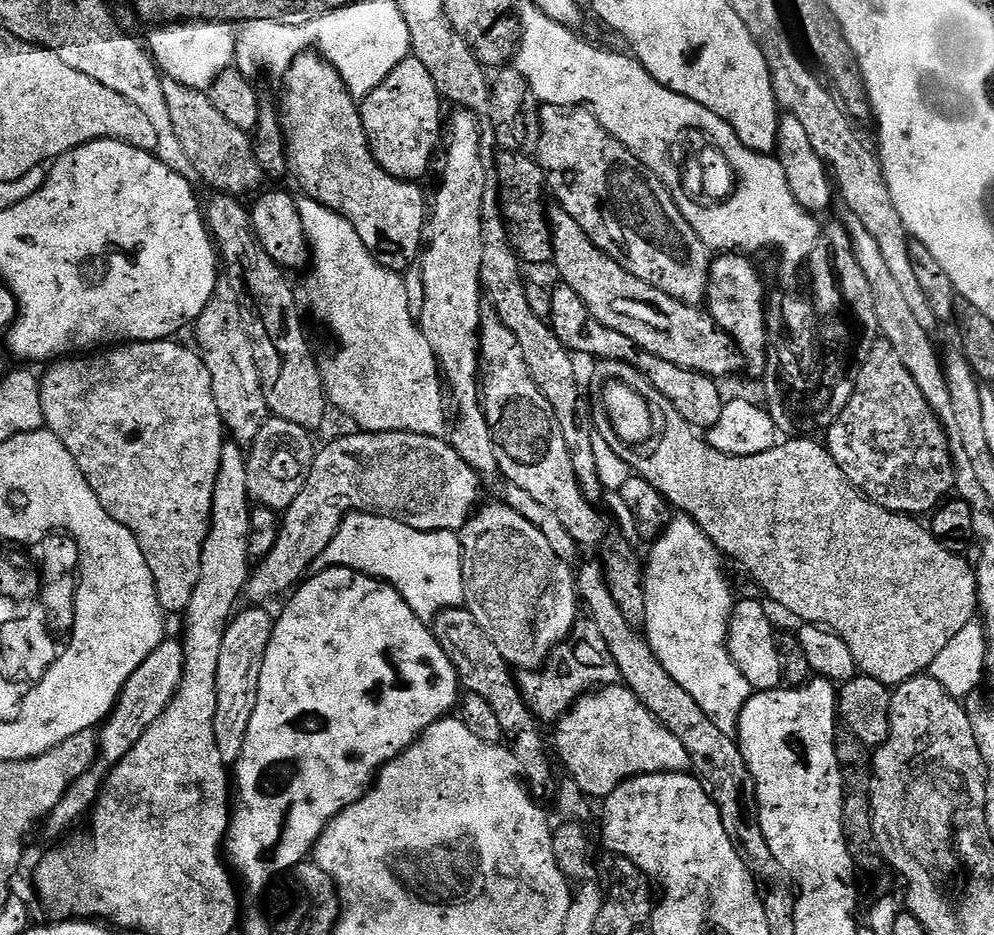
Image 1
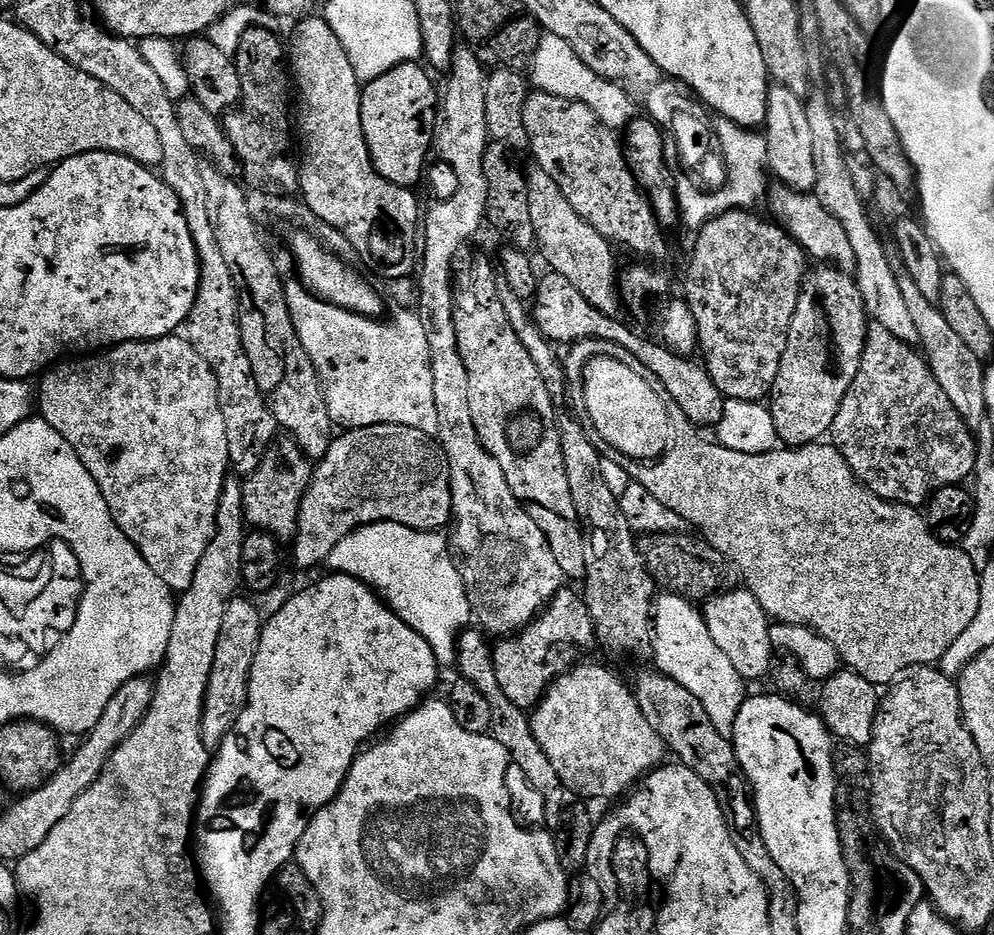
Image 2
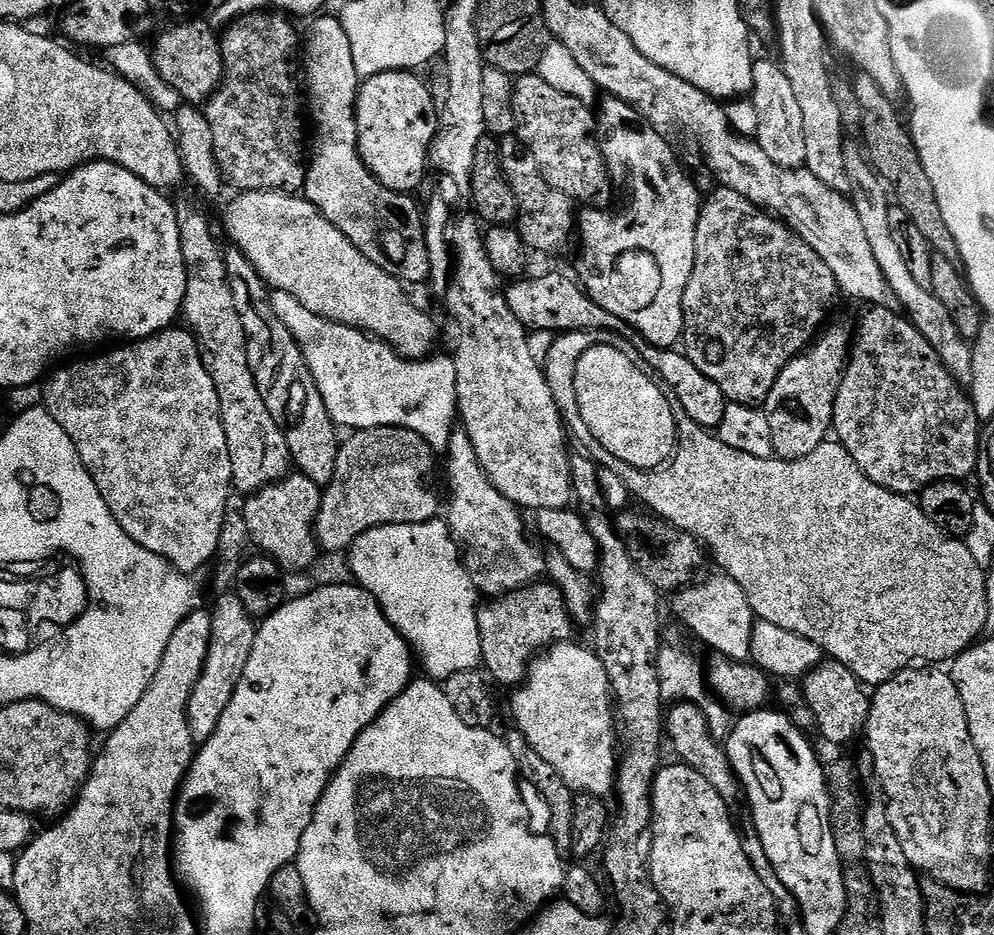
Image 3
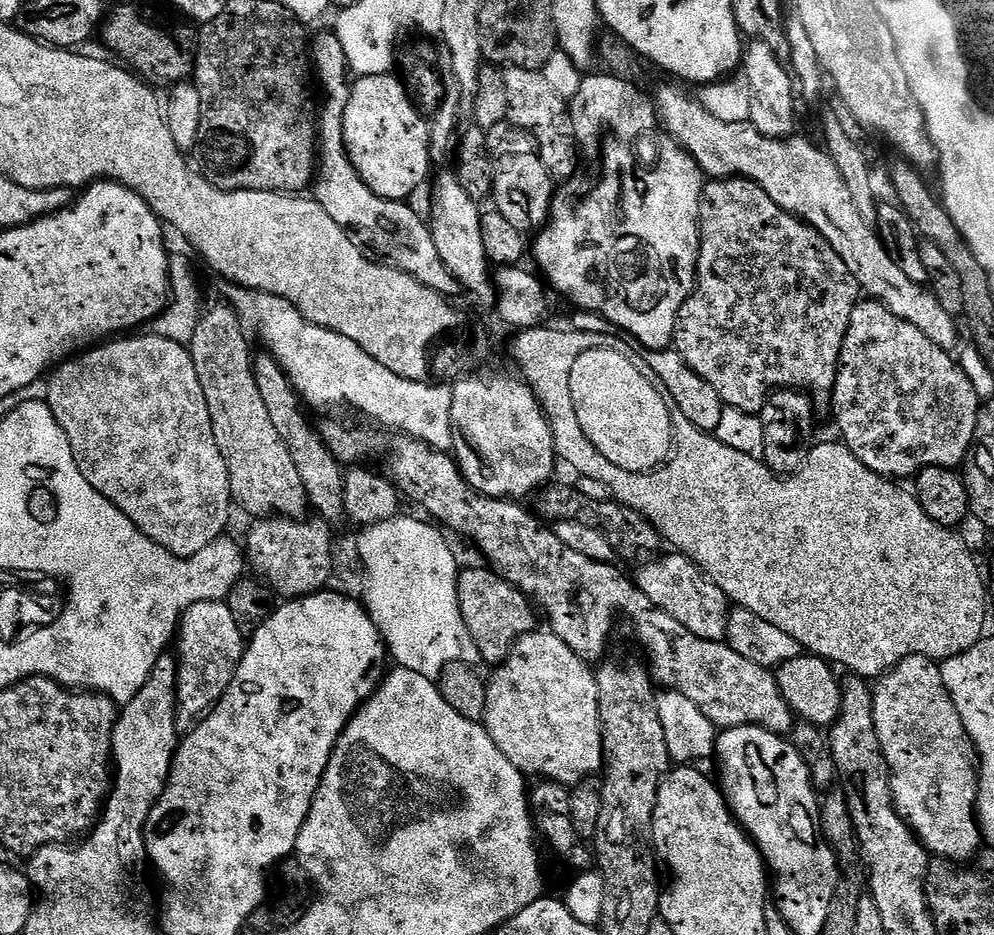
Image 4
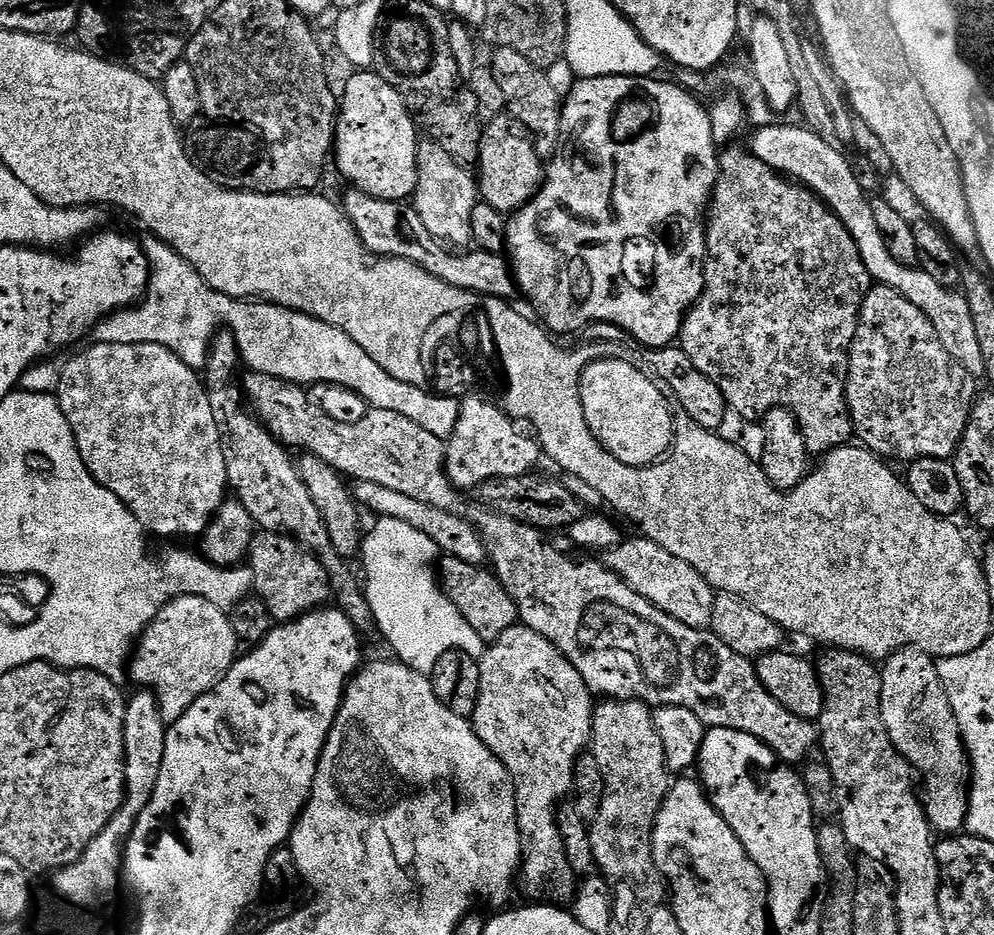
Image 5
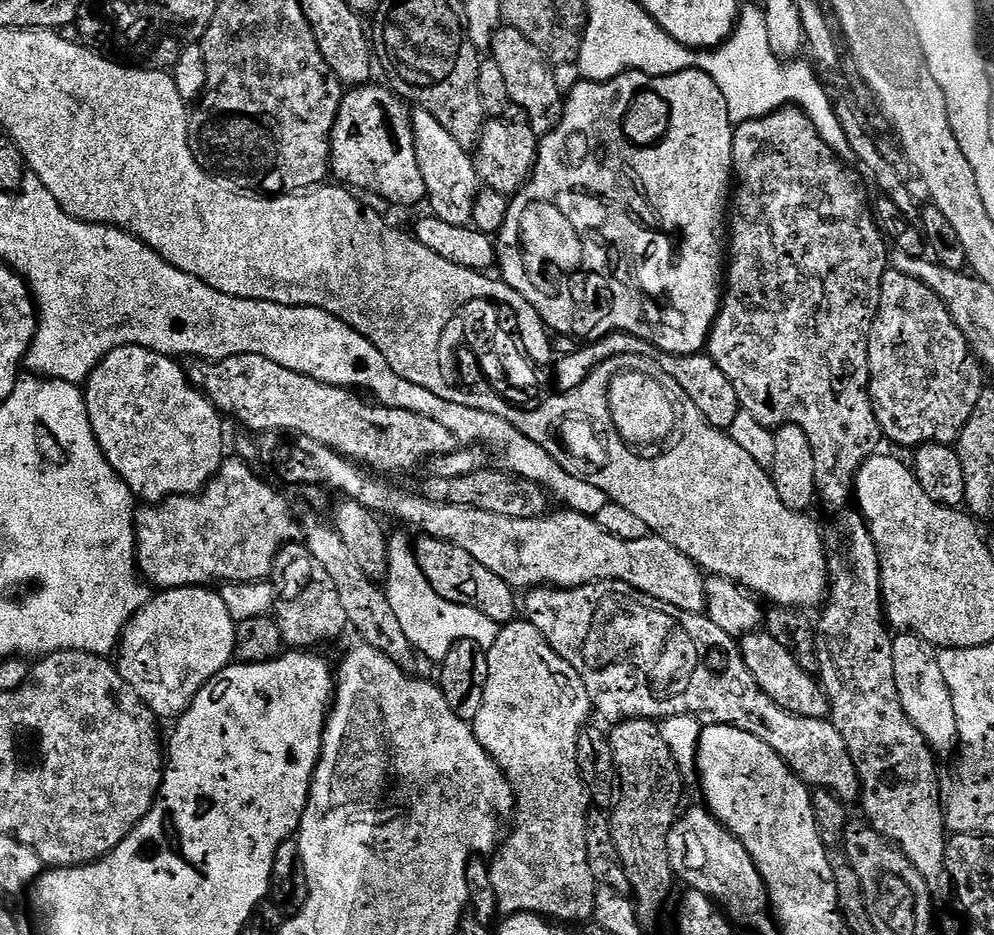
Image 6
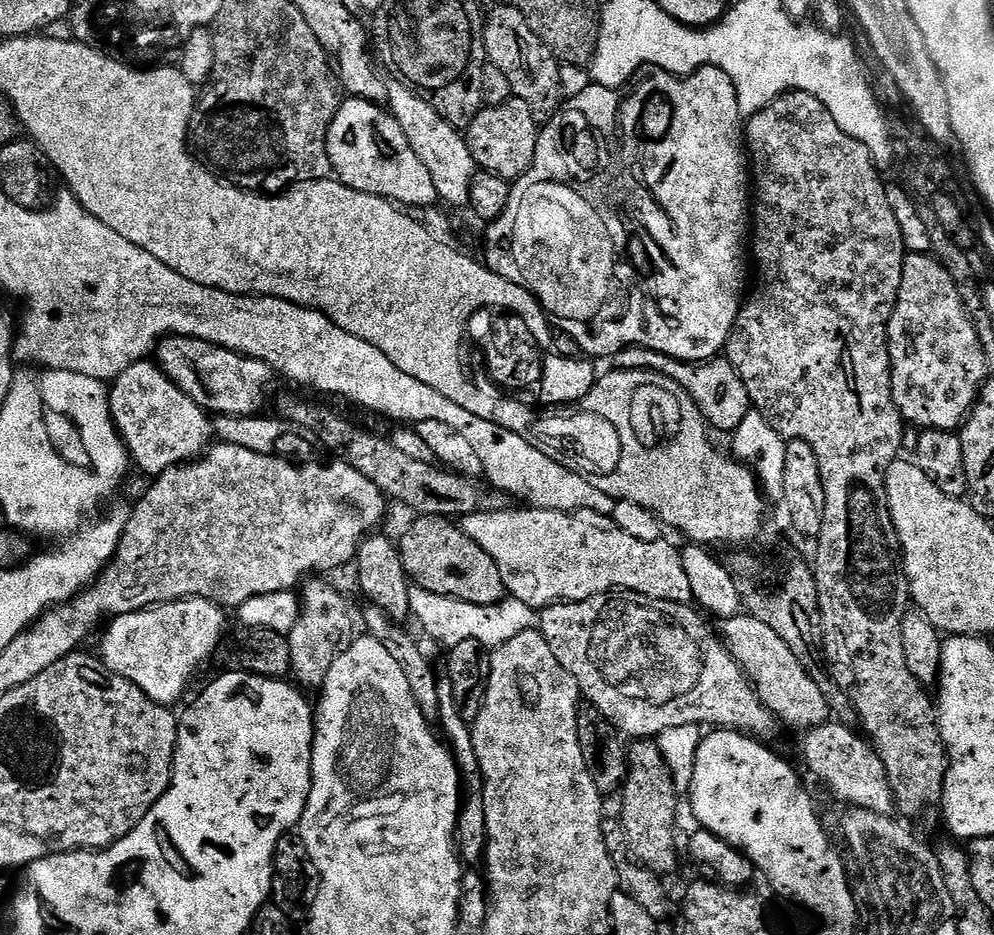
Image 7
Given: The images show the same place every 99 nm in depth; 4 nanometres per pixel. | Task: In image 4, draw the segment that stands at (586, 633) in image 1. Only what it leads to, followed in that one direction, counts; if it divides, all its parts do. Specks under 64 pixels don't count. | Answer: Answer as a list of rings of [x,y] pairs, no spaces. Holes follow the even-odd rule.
[[[465,567],[461,571],[460,579],[456,583],[460,609],[466,626],[478,646],[481,661],[485,665],[488,663],[492,664],[491,666],[499,666],[507,659],[508,653],[520,638],[537,627],[537,613],[523,592],[497,576],[491,567],[483,567]]]

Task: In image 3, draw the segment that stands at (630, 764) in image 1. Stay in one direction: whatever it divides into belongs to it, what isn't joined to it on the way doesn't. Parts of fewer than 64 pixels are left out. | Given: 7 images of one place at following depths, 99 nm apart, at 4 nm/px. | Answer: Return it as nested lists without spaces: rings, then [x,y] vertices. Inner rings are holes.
[[[576,643],[553,644],[528,665],[523,684],[511,693],[512,720],[516,723],[513,725],[515,731],[524,735],[534,754],[542,754],[542,758],[562,774],[562,782],[573,786],[597,784],[600,788],[611,789],[618,767],[618,724],[614,719],[612,688],[595,651]]]

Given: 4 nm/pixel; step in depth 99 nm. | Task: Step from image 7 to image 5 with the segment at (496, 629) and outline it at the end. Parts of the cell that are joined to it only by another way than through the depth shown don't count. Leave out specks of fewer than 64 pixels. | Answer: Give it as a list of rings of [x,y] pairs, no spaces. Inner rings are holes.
[[[379,517],[365,535],[362,557],[368,575],[366,595],[375,625],[396,651],[395,659],[416,672],[431,674],[449,652],[483,657],[486,640],[464,617],[438,579],[435,541],[398,518]]]

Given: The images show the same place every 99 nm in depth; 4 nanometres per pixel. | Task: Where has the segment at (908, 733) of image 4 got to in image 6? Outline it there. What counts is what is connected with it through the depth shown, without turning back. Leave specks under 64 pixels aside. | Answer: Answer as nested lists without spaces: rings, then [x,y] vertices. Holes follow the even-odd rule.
[[[900,634],[892,641],[894,650],[894,682],[898,686],[898,698],[902,702],[902,710],[914,722],[914,726],[926,738],[932,751],[955,753],[960,735],[958,722],[954,718],[954,702],[950,698],[950,686],[946,686],[946,678],[942,678],[939,651],[920,636]]]

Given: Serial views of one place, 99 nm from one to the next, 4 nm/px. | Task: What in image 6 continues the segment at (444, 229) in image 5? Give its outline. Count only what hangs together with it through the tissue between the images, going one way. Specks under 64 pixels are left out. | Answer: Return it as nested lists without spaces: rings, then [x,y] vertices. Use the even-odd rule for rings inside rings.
[[[416,108],[410,119],[414,150],[418,166],[422,170],[422,178],[426,182],[426,204],[432,207],[429,208],[431,215],[438,217],[442,222],[471,225],[478,181],[476,165],[469,149],[458,146],[458,142],[454,142],[454,138],[450,138],[450,134],[442,130],[438,120],[426,110]]]

